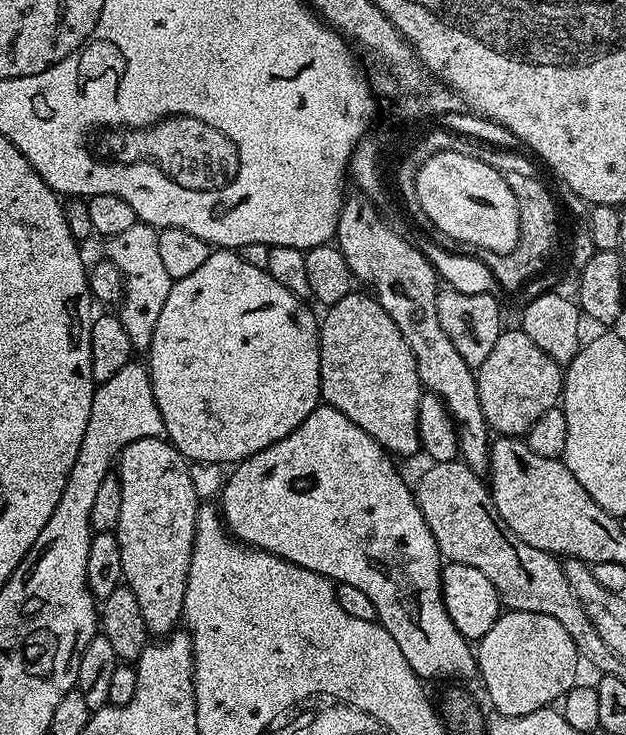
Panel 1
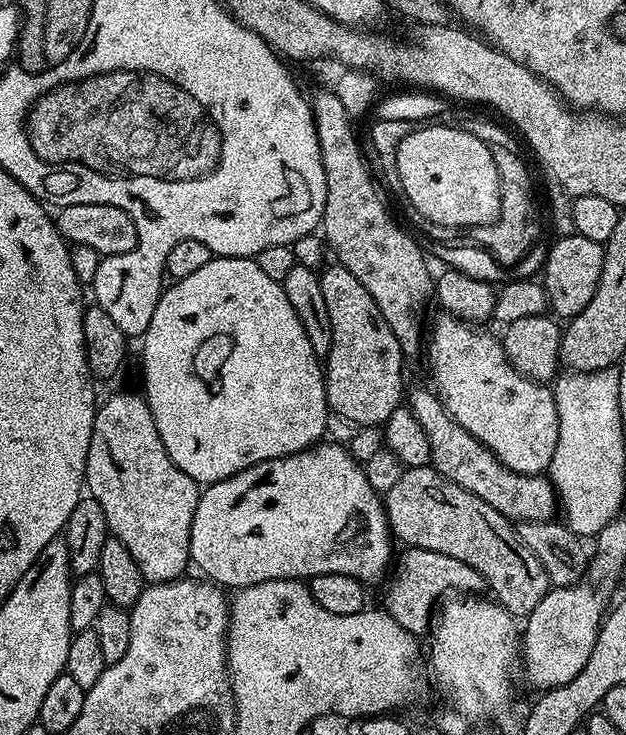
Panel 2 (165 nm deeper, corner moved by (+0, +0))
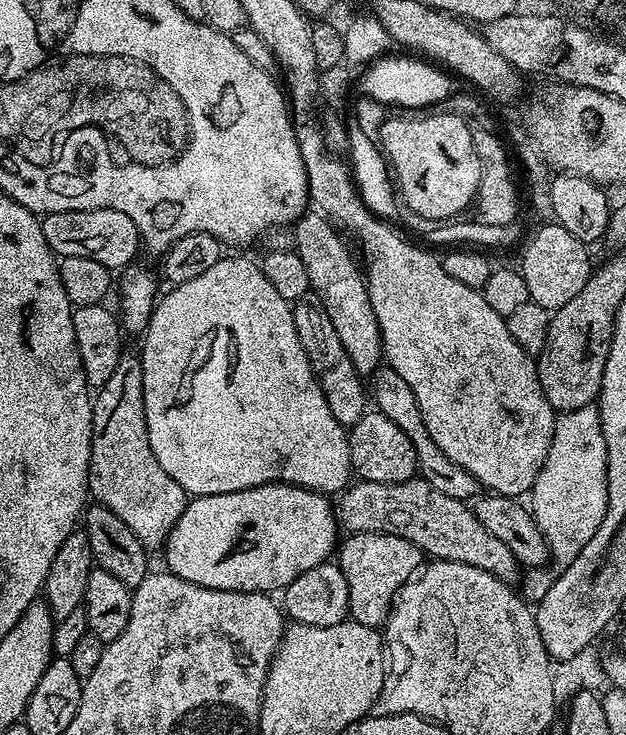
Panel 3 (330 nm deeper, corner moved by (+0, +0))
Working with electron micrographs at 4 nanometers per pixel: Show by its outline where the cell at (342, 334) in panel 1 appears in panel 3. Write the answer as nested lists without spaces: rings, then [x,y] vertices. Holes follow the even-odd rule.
[[[305,211],[294,225],[294,233],[295,252],[302,262],[306,262],[309,289],[320,299],[322,306],[326,306],[326,314],[330,314],[330,322],[334,330],[338,330],[338,338],[342,346],[346,346],[346,354],[357,373],[364,378],[371,377],[384,360],[384,343],[374,306],[368,297],[368,281],[361,265],[352,261],[351,252],[340,238],[341,233],[319,211]]]

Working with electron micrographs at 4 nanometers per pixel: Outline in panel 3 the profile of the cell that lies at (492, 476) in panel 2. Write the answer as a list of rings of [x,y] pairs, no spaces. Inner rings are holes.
[[[381,366],[376,369],[370,383],[372,383],[372,392],[370,388],[371,399],[372,396],[376,399],[375,411],[386,414],[386,418],[390,418],[390,422],[402,426],[406,438],[410,438],[410,442],[414,442],[416,466],[422,479],[430,482],[430,486],[434,490],[446,494],[446,498],[454,498],[465,502],[471,501],[481,491],[482,485],[470,473],[462,470],[462,466],[450,462],[450,458],[446,458],[446,454],[442,454],[442,450],[438,450],[434,438],[430,438],[430,434],[422,422],[420,407],[410,390],[410,386],[406,386],[406,378],[398,375],[391,366]]]

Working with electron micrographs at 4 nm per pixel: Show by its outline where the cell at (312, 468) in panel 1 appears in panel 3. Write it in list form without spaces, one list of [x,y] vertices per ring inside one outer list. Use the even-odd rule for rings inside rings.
[[[263,484],[230,494],[189,499],[174,530],[170,530],[162,555],[168,559],[167,571],[199,588],[276,594],[288,588],[298,574],[306,574],[306,570],[314,570],[314,566],[329,563],[331,556],[328,555],[331,552],[333,555],[338,548],[336,532],[338,521],[334,504],[325,493],[311,492],[297,484]]]

